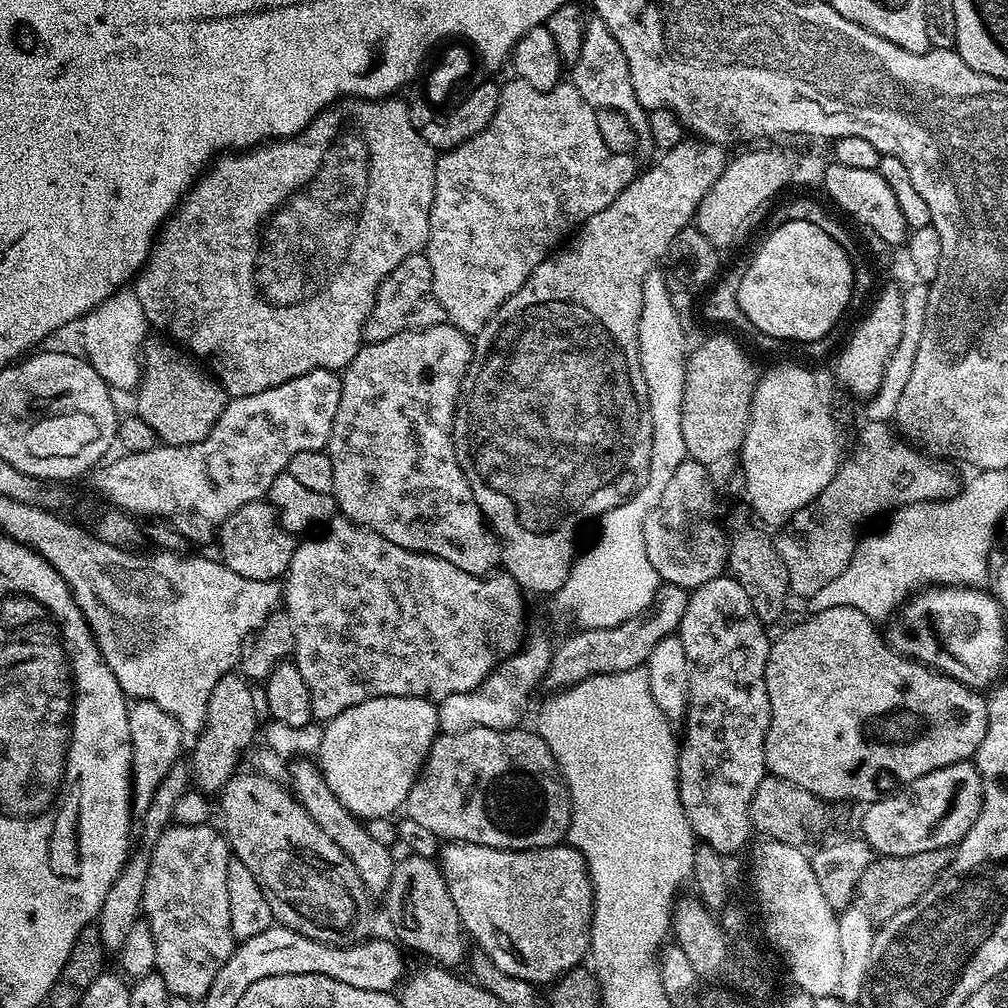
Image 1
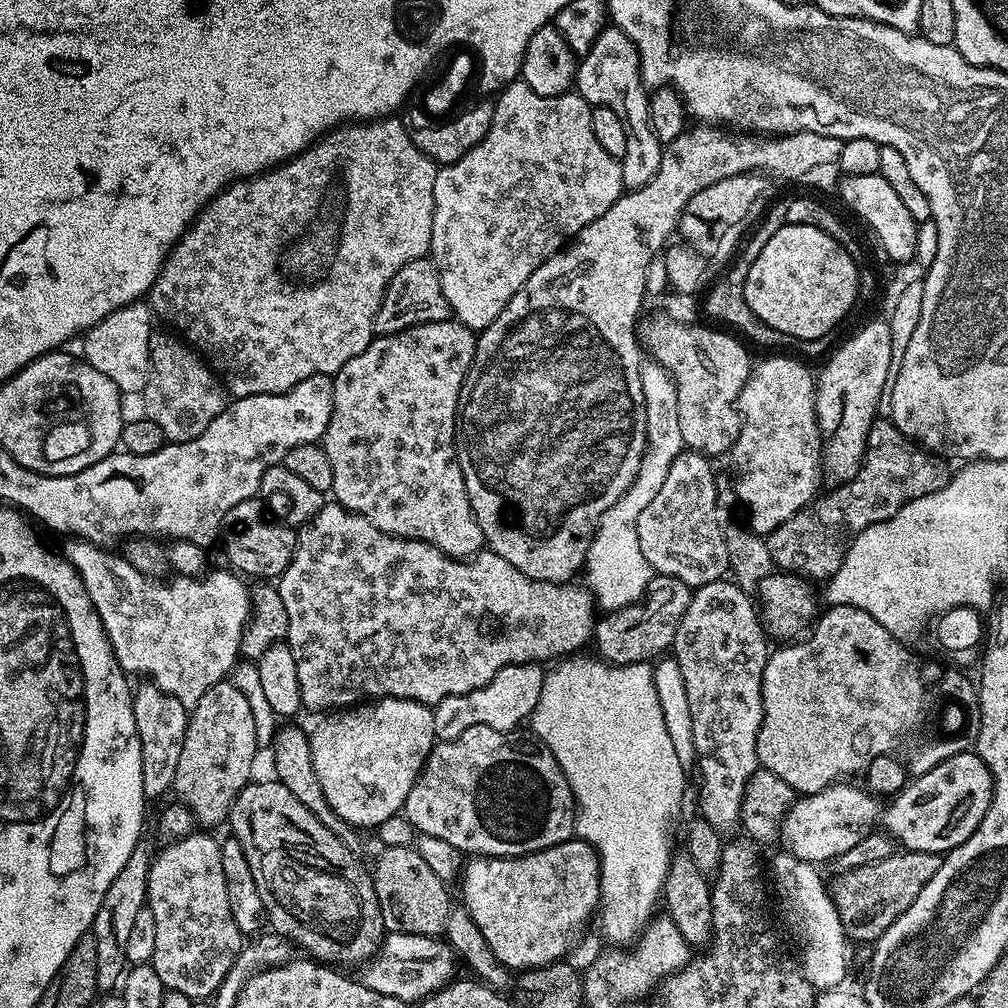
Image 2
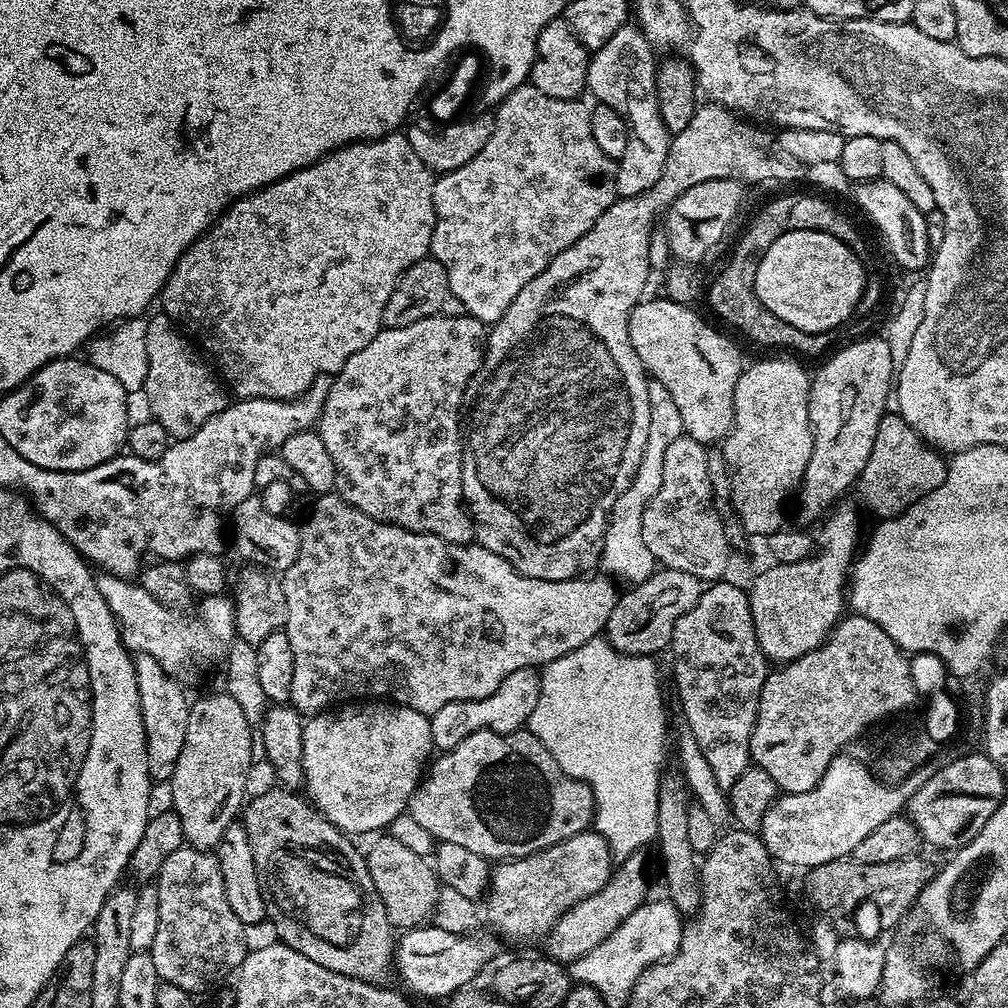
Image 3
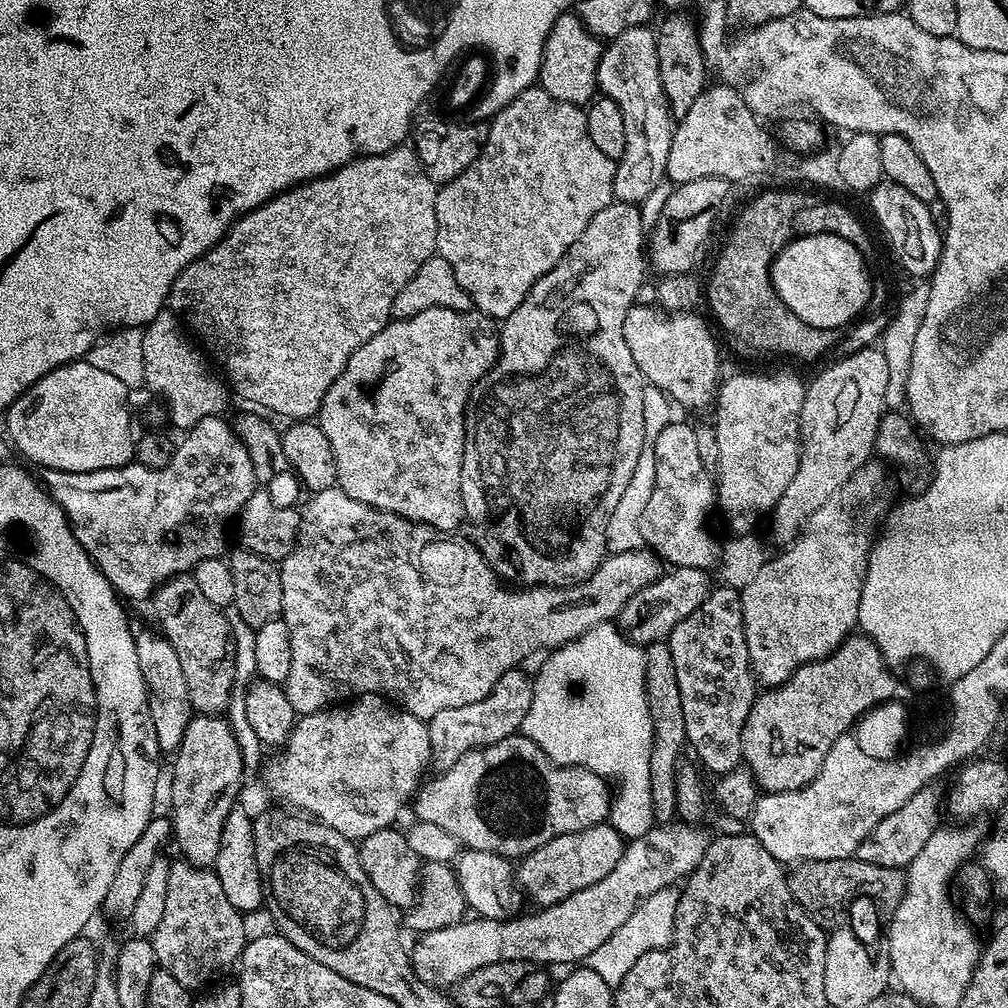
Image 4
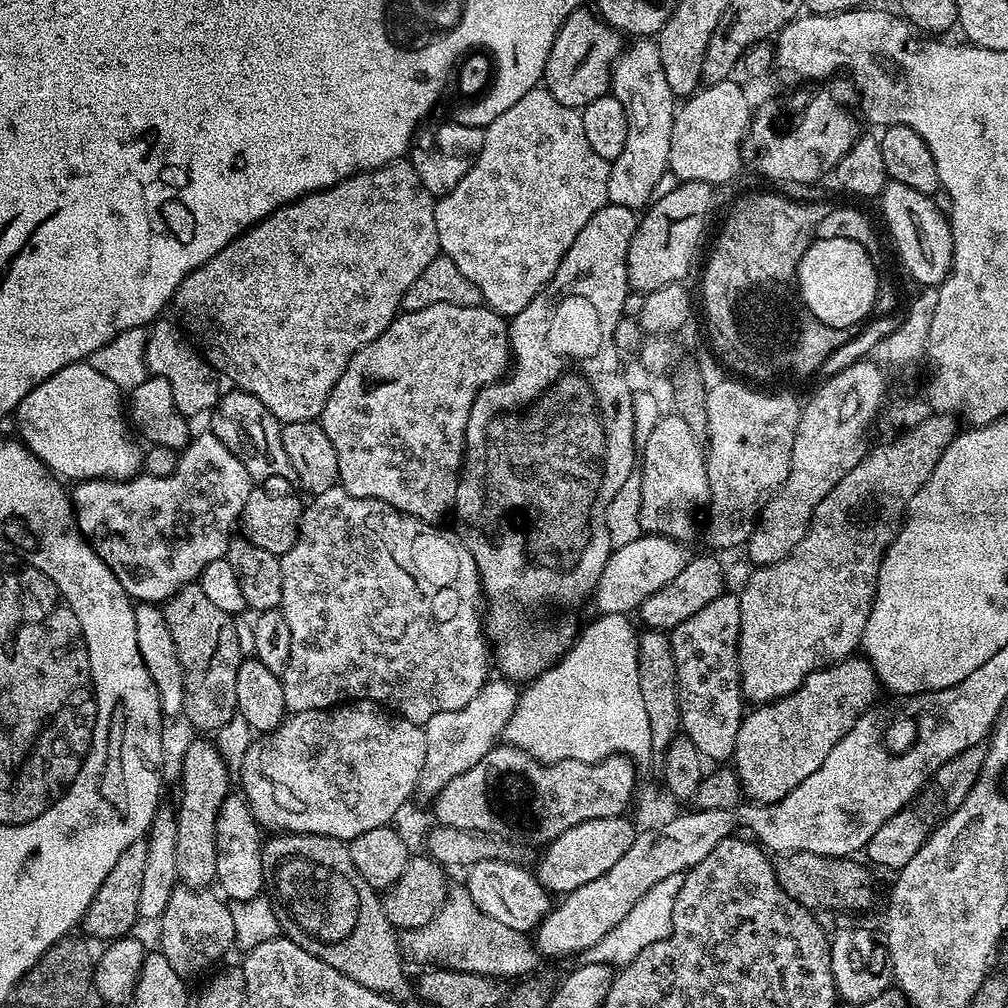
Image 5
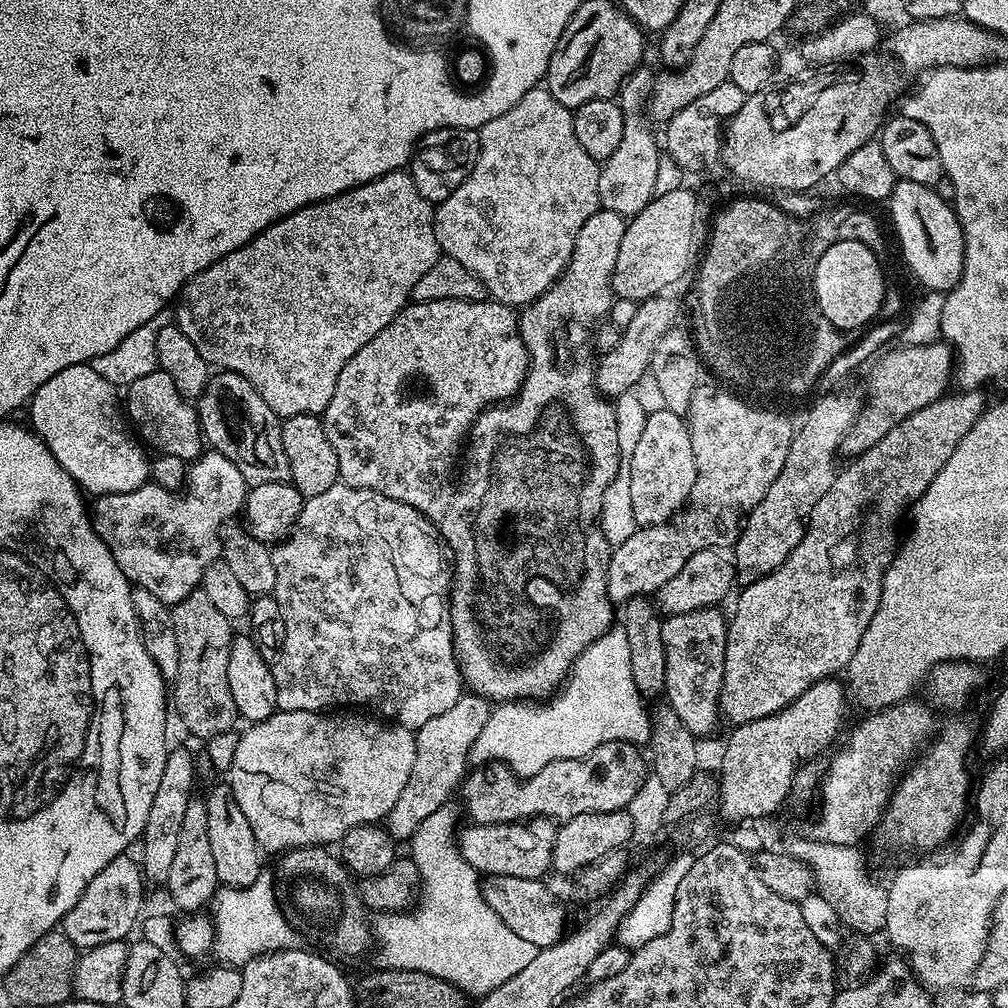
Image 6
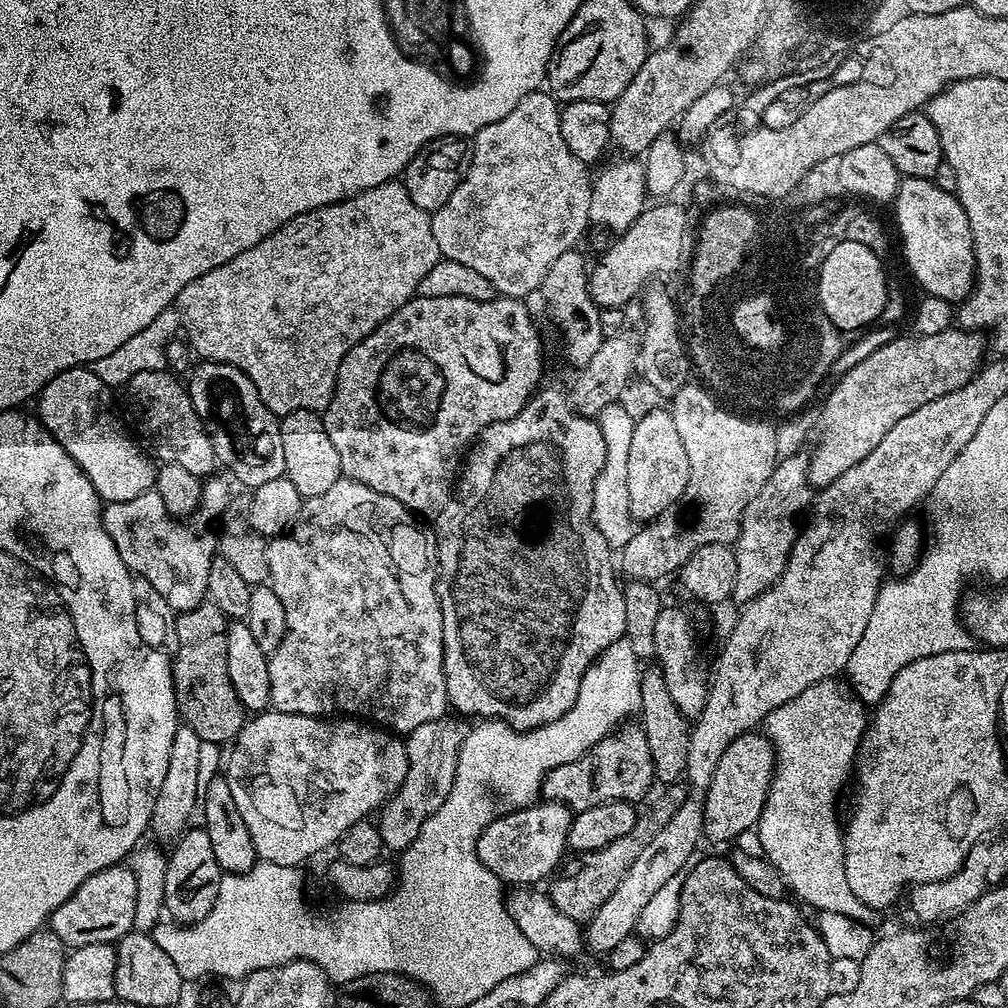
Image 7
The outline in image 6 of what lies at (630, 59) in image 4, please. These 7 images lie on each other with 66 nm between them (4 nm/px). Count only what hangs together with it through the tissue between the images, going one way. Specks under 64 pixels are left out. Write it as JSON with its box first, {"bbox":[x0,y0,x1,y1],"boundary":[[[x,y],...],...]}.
{"bbox":[598,66,662,218],"boundary":[[[641,66],[632,72],[621,86],[618,103],[624,111],[622,142],[618,142],[618,150],[614,150],[614,154],[610,154],[610,158],[601,163],[598,174],[598,198],[601,209],[625,218],[637,216],[656,195],[654,181],[658,175],[662,148],[658,143],[657,133],[655,136],[648,129],[649,121],[646,119],[645,112],[648,101],[652,98],[653,79],[654,72],[651,72],[647,66]]]}

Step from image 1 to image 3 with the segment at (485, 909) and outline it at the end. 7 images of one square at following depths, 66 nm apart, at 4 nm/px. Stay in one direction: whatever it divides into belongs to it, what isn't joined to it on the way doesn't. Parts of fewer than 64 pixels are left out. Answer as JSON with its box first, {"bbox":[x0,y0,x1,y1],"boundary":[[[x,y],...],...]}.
{"bbox":[486,830,614,940],"boundary":[[[594,830],[586,832],[579,832],[574,834],[574,838],[566,838],[562,842],[558,842],[554,846],[546,846],[546,850],[538,850],[534,854],[529,856],[520,856],[517,860],[505,860],[497,863],[490,872],[490,895],[487,897],[488,900],[488,912],[486,908],[486,920],[493,924],[495,931],[499,933],[501,937],[506,938],[509,936],[512,940],[536,940],[544,938],[548,935],[551,929],[559,922],[567,911],[569,911],[576,903],[582,902],[583,899],[590,898],[591,895],[596,895],[611,879],[614,871],[614,857],[610,846],[606,842],[606,838],[602,838]]]}

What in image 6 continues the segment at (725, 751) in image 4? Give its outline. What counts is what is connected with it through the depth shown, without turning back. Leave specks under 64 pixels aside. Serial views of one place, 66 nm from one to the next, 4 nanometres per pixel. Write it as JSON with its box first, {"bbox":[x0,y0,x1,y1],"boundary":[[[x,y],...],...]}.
{"bbox":[660,607,728,738],"boundary":[[[719,607],[703,608],[702,610],[694,610],[686,614],[674,614],[673,616],[664,616],[660,621],[660,630],[662,634],[662,650],[666,652],[666,682],[664,683],[664,691],[666,693],[666,704],[671,707],[678,718],[682,720],[687,730],[690,730],[697,738],[708,736],[716,728],[716,723],[721,723],[720,714],[720,691],[722,690],[722,682],[724,681],[724,667],[726,666],[726,638],[728,637],[728,620],[720,613]]]}

